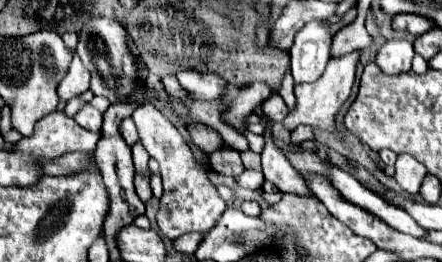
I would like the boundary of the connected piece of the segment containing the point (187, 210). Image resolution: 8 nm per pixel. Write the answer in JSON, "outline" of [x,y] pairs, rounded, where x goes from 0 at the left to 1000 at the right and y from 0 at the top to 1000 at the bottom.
{"outline":[[[328,401],[301,424],[301,462],[314,492],[314,538],[342,599],[360,615],[360,660],[369,676],[369,744],[360,760],[355,866],[378,912],[400,912],[423,882],[468,889],[514,798],[514,775],[495,752],[491,714],[473,691],[468,645],[455,637],[410,500],[346,401]]]}

